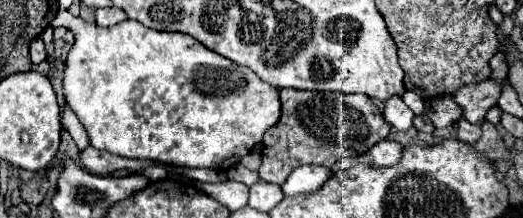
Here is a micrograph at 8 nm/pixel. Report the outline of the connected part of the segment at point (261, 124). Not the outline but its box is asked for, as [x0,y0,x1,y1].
[63,19,281,171]

